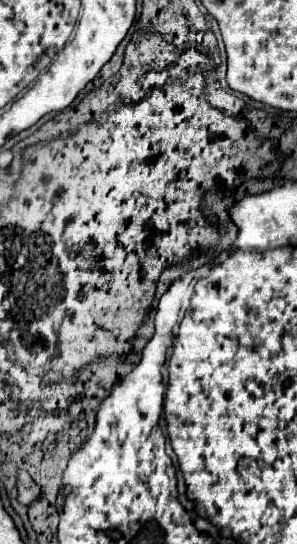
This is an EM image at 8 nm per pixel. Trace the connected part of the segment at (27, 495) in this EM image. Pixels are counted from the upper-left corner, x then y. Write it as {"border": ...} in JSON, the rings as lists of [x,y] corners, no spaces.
{"border":[[[20,471],[20,473],[18,473],[16,489],[18,489],[16,499],[18,499],[22,505],[30,505],[30,503],[32,503],[34,499],[38,499],[38,495],[40,495],[40,487],[32,481],[32,477],[30,477],[26,471]]]}

